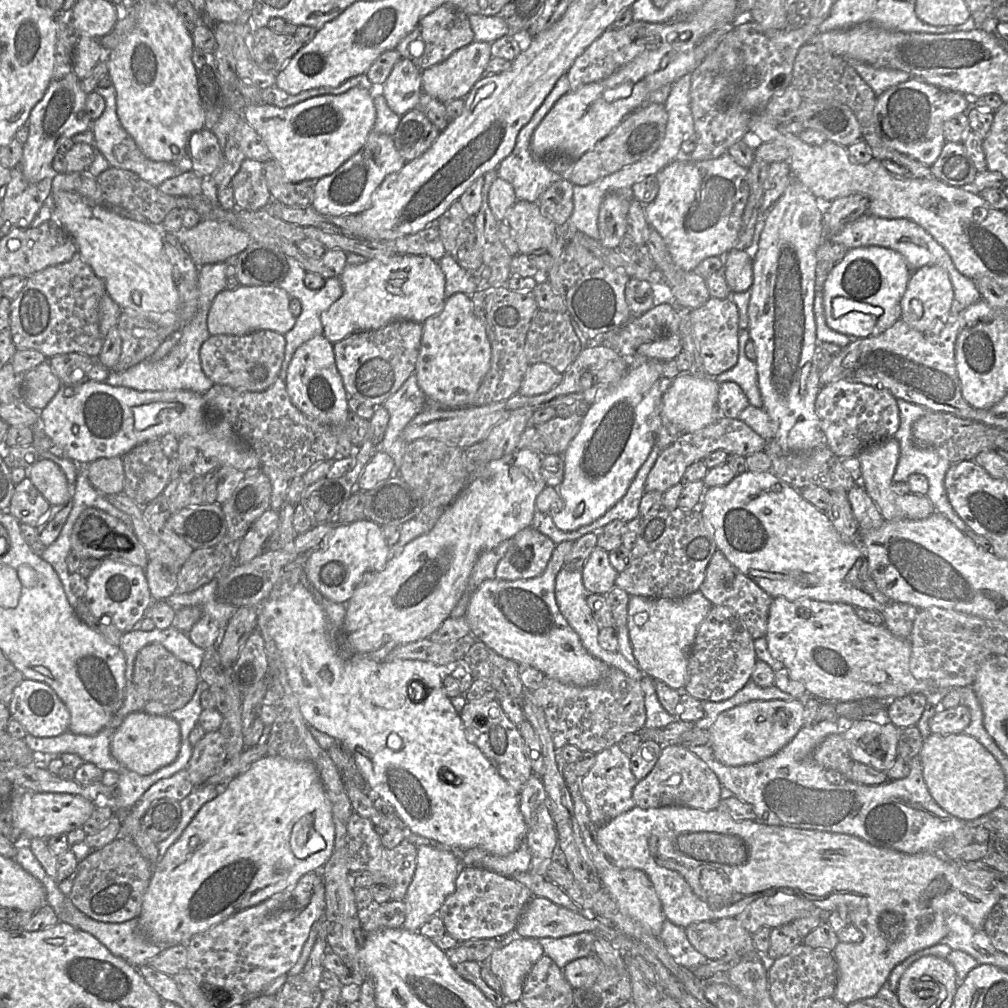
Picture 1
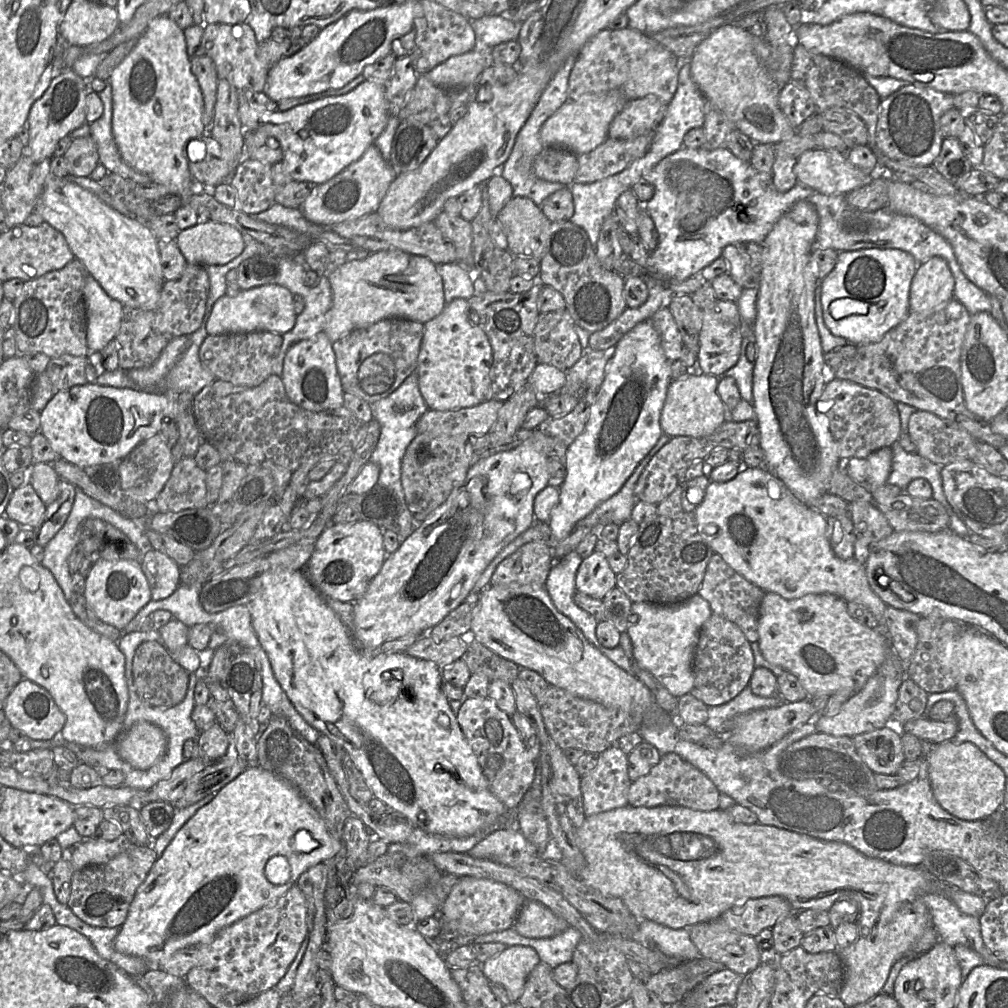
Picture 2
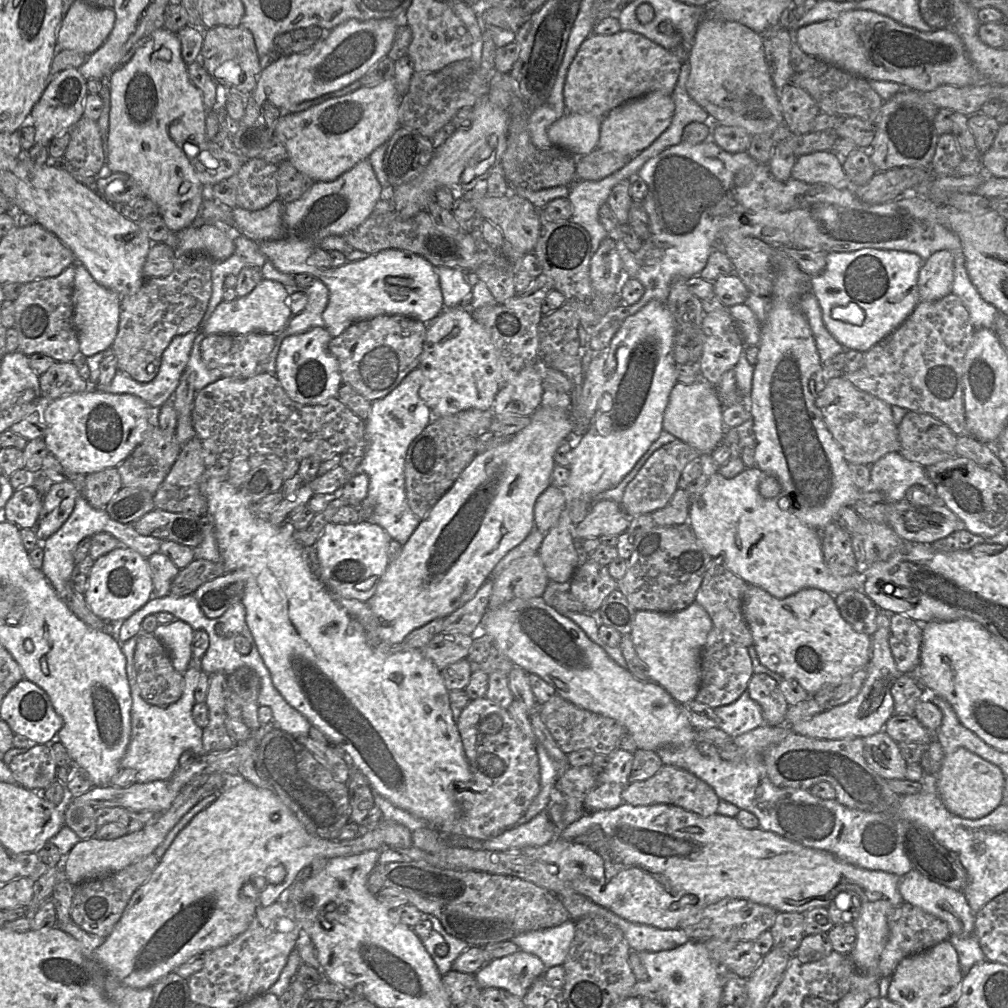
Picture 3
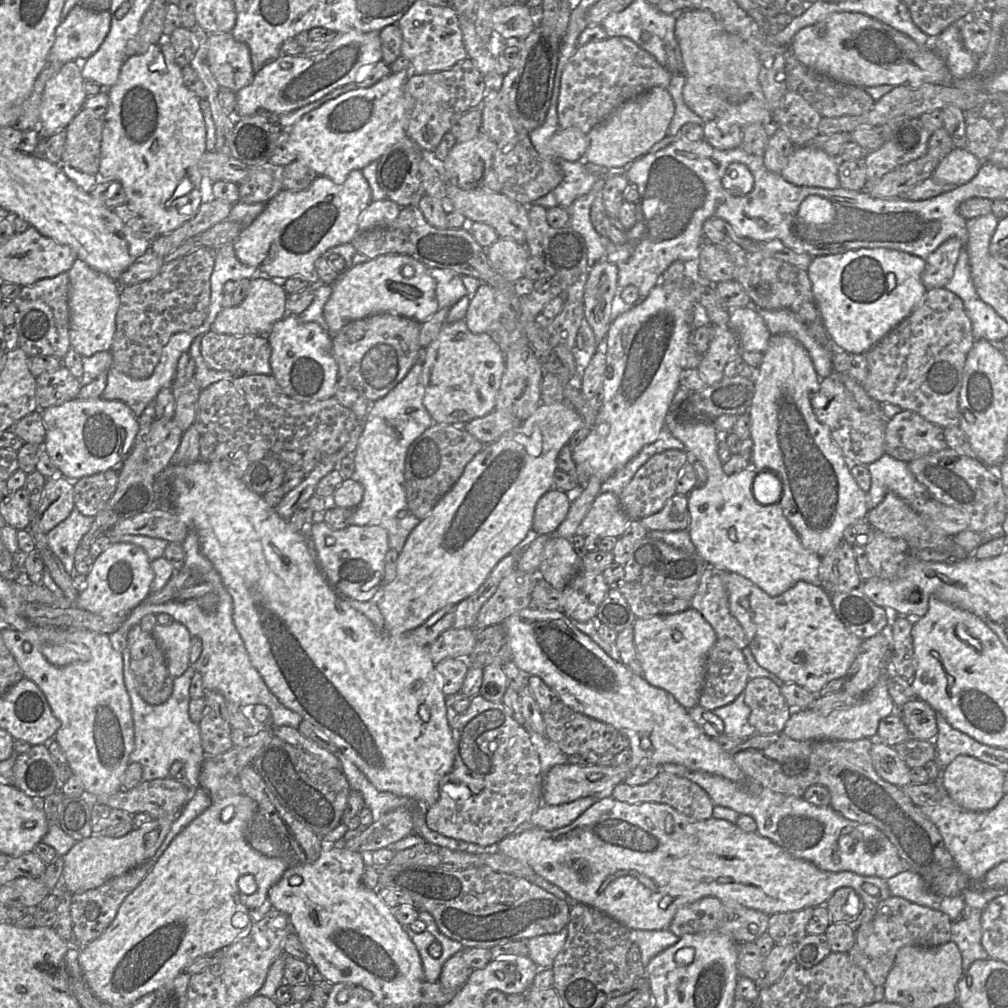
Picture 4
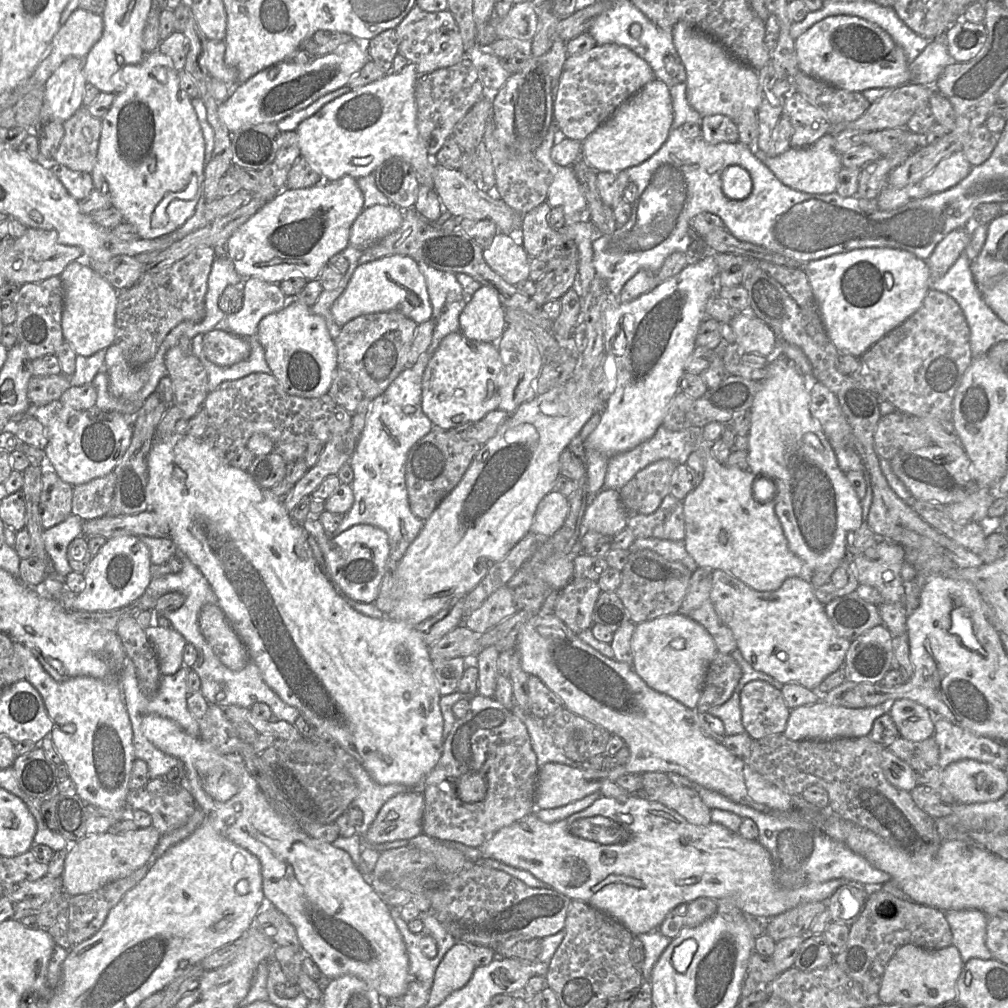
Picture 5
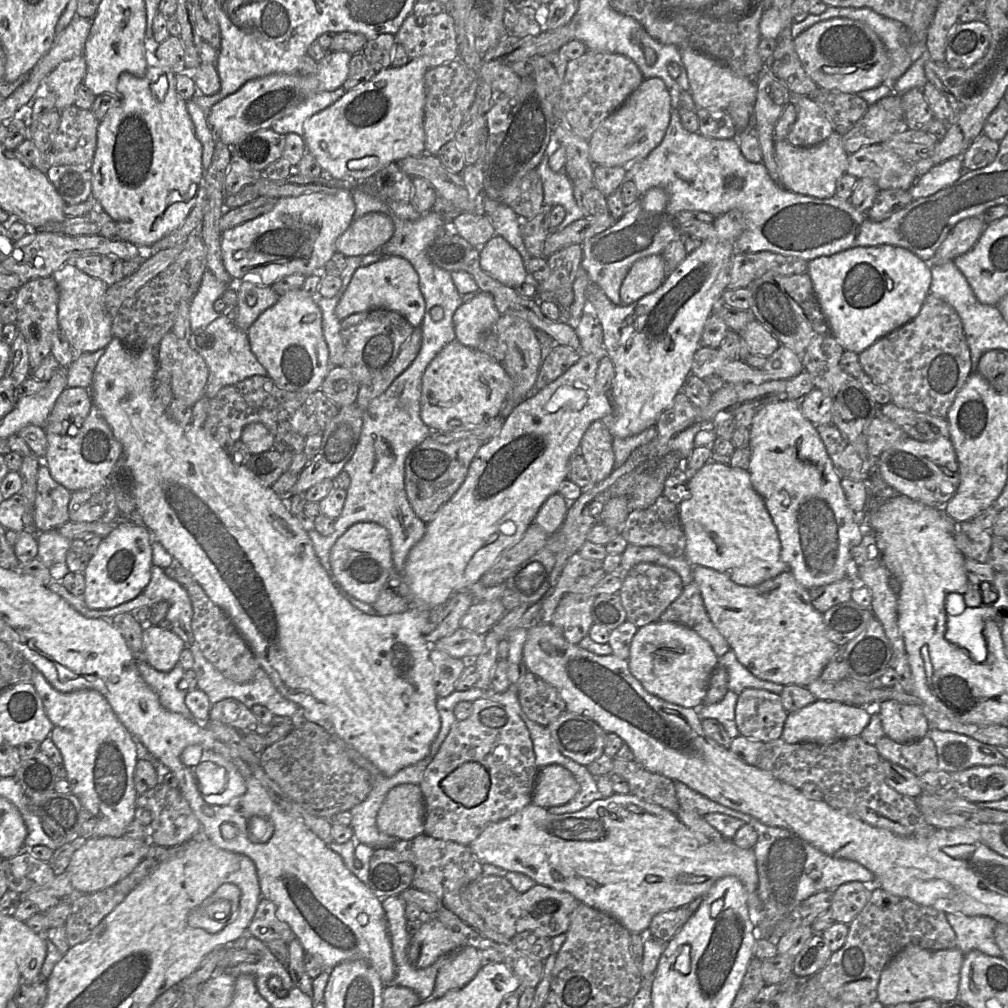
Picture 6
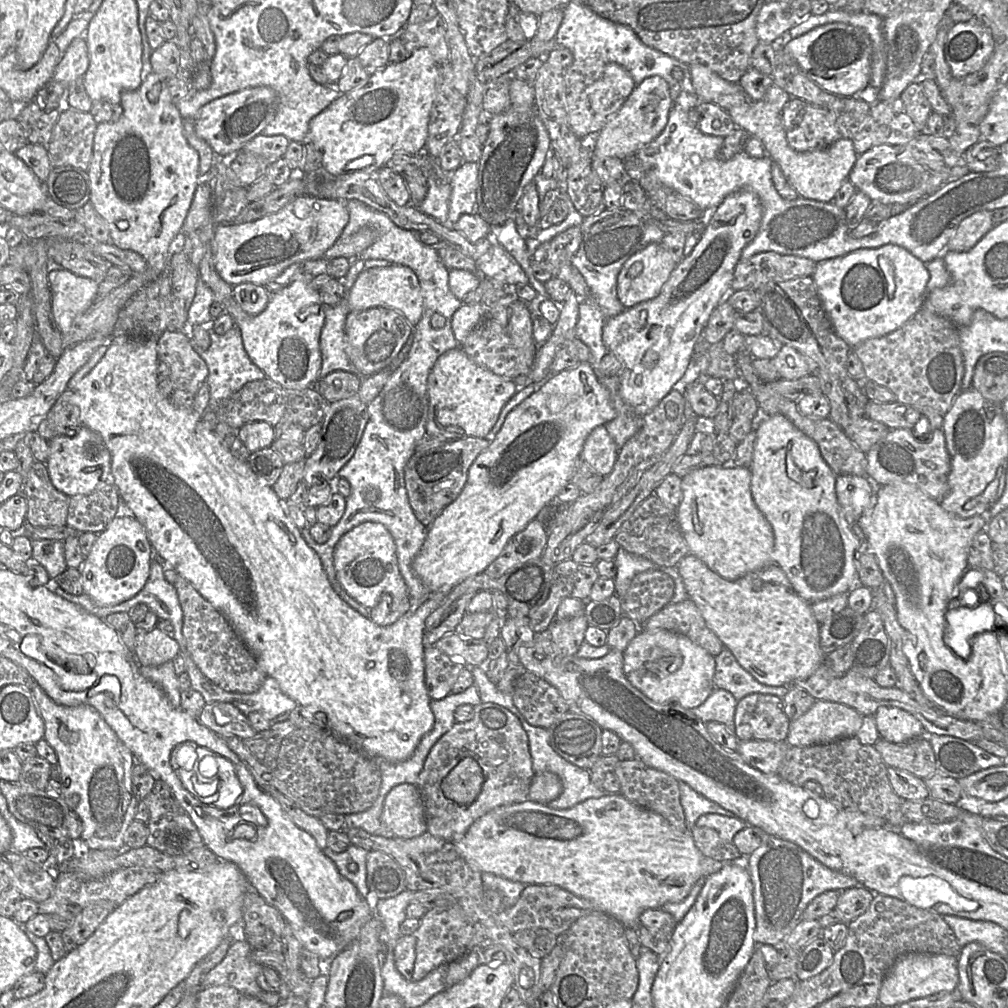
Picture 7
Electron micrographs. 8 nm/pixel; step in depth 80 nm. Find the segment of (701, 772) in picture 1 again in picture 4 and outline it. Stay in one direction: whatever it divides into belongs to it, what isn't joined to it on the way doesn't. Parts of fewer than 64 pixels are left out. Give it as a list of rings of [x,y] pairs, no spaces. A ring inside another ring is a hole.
[[[661,770],[655,778],[644,785],[629,786],[625,783],[620,783],[614,787],[611,796],[616,800],[627,804],[646,802],[667,804],[685,816],[697,821],[704,821],[712,818],[715,806],[707,792],[698,784],[663,770]]]

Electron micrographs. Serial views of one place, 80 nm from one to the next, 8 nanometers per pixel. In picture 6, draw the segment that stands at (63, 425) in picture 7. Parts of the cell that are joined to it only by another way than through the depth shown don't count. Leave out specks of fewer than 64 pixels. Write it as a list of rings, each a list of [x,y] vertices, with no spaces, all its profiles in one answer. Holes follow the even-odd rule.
[[[66,387],[59,395],[55,405],[48,416],[46,424],[53,422],[70,421],[74,428],[67,427],[67,435],[76,435],[93,407],[89,388]]]

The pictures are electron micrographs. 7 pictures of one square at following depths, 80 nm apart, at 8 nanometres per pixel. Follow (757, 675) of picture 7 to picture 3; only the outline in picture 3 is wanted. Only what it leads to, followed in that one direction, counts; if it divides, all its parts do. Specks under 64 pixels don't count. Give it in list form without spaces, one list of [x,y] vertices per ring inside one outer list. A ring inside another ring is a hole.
[[[748,585],[742,613],[761,664],[785,679],[797,680],[809,694],[813,695],[825,685],[840,685],[846,677],[867,667],[871,659],[871,636],[855,631],[841,616],[835,596],[826,591],[804,588],[788,597],[776,598],[758,586]]]

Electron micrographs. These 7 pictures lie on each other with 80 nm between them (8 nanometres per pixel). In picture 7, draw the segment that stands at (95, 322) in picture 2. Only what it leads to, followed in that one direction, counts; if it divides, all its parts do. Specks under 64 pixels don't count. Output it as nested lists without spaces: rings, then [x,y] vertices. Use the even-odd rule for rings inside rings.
[[[53,266],[47,278],[53,317],[61,333],[66,334],[73,320],[84,313],[98,297],[98,282]]]

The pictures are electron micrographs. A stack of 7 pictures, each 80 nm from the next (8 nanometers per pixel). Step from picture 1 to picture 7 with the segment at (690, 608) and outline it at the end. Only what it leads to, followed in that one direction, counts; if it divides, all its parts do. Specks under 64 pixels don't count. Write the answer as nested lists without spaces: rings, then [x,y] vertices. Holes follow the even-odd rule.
[[[639,629],[623,655],[623,670],[629,682],[658,704],[679,704],[684,709],[695,709],[715,689],[715,657],[682,634],[665,629]]]

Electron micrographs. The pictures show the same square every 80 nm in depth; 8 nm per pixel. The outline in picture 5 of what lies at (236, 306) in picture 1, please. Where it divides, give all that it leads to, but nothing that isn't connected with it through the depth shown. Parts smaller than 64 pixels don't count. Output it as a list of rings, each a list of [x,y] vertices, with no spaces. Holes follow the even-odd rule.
[[[257,277],[243,279],[243,306],[237,313],[226,314],[231,334],[238,337],[256,336],[260,321],[267,315],[280,311],[288,302],[276,283]]]

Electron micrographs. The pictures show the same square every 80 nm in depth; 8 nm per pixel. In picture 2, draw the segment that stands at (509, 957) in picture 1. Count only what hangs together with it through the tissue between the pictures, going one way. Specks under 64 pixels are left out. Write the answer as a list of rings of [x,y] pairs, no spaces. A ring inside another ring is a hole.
[[[515,945],[482,963],[481,968],[488,981],[503,985],[511,1001],[518,1002],[529,974],[540,962],[533,948]]]

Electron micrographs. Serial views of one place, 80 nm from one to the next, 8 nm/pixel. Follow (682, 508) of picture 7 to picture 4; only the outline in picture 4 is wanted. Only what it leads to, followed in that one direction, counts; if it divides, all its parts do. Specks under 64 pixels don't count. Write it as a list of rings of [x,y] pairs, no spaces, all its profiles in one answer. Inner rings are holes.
[[[679,387],[666,416],[665,426],[684,444],[691,460],[701,462],[707,472],[705,485],[694,488],[687,495],[690,516],[688,532],[696,553],[706,564],[747,578],[771,597],[781,595],[798,581],[820,586],[821,557],[803,546],[779,502],[761,505],[754,499],[752,484],[759,472],[750,467],[731,475],[725,474],[717,455],[721,436],[713,422],[679,415],[677,408],[690,393]]]

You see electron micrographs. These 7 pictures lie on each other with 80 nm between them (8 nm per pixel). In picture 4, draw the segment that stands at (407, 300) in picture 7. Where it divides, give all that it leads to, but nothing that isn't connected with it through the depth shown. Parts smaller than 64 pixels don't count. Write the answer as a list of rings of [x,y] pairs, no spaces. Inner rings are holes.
[[[386,254],[344,269],[331,284],[332,294],[324,306],[328,332],[336,335],[347,323],[375,314],[397,314],[420,324],[438,311],[436,283],[428,268],[405,254]]]

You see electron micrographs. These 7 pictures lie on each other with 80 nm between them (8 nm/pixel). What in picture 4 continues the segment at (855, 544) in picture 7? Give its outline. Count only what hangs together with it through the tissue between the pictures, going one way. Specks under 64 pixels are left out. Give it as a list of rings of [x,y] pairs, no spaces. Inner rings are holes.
[[[786,334],[771,335],[762,361],[754,371],[755,392],[748,414],[751,420],[750,438],[753,441],[750,467],[759,473],[772,472],[779,478],[782,493],[778,502],[785,517],[803,546],[822,557],[843,539],[848,525],[865,522],[869,510],[867,493],[862,491],[851,475],[851,464],[832,439],[828,427],[820,423],[814,413],[820,380],[808,351],[799,341]]]

